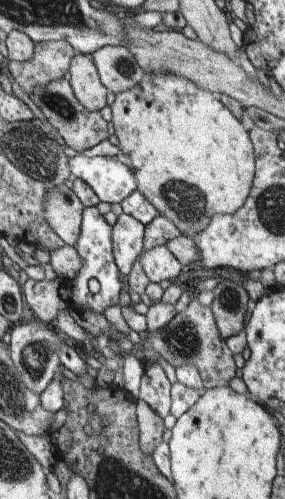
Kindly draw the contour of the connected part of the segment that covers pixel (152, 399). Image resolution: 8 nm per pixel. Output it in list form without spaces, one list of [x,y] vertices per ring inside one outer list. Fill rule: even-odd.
[[[159,364],[146,366],[139,384],[138,399],[145,401],[162,418],[169,415],[172,407],[172,384]]]

